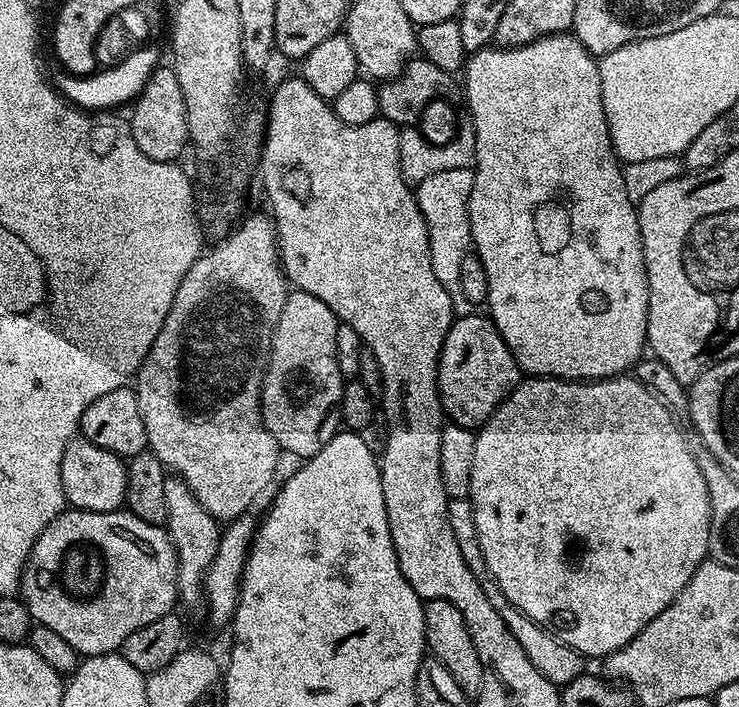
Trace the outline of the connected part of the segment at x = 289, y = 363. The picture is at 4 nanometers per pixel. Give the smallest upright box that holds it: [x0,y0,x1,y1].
[260,291,345,458]

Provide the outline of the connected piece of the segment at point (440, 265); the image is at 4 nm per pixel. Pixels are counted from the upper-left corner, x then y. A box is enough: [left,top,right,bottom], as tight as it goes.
[414,168,476,316]

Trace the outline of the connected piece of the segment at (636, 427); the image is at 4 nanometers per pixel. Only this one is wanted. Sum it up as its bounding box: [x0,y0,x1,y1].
[468,374,710,658]

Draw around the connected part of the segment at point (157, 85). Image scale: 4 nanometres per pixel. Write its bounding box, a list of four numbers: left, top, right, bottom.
[130,66,190,162]

